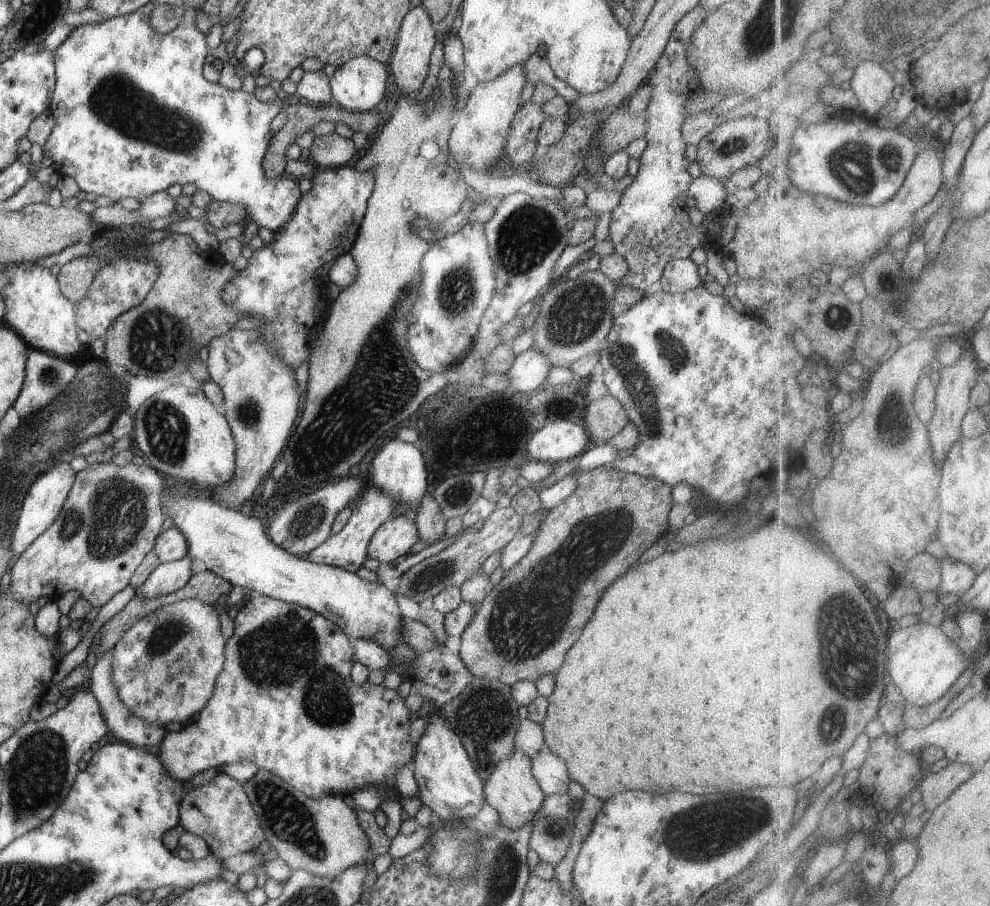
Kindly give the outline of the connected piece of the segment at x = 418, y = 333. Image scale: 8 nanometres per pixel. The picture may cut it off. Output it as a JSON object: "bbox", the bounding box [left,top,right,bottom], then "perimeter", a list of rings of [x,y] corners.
{"bbox":[408,223,494,380],"perimeter":[[[467,223],[457,234],[430,245],[422,258],[420,290],[408,332],[409,350],[419,368],[449,380],[454,369],[469,356],[479,335],[479,323],[494,296],[494,270],[484,223]]]}

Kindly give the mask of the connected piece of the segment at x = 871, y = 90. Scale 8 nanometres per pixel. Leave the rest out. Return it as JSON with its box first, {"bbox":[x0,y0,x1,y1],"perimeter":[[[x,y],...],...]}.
{"bbox":[852,59,899,118],"perimeter":[[[866,59],[855,67],[852,86],[861,101],[861,108],[856,113],[875,118],[893,98],[899,84],[895,74],[890,74],[881,63]]]}

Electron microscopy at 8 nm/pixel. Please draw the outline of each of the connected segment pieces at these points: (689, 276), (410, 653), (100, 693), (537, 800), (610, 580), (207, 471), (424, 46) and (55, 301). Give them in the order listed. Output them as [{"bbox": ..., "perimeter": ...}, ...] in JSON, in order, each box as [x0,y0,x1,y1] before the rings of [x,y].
[{"bbox":[660,258,704,294],"perimeter":[[[688,258],[668,262],[660,284],[664,293],[675,294],[698,288],[704,282],[698,274],[698,266]]]},{"bbox":[162,486,417,668],"perimeter":[[[171,486],[162,490],[162,506],[165,518],[172,518],[172,526],[184,534],[188,544],[188,557],[198,560],[210,571],[233,586],[240,586],[252,594],[263,595],[292,605],[302,606],[334,622],[350,640],[366,638],[378,642],[390,654],[394,667],[401,668],[414,660],[417,652],[402,640],[402,614],[394,593],[377,582],[368,582],[359,578],[356,573],[326,564],[318,564],[306,557],[294,556],[276,546],[266,534],[263,523],[258,518],[250,518],[236,510],[228,510],[212,498],[196,496],[174,496]]]},{"bbox":[90,649,166,748],"perimeter":[[[112,649],[108,650],[104,656],[97,657],[97,662],[94,664],[94,668],[90,670],[90,690],[94,694],[94,698],[98,700],[100,704],[100,714],[104,716],[104,722],[108,726],[108,730],[112,732],[112,735],[118,742],[126,742],[130,746],[144,746],[144,748],[150,746],[159,746],[162,742],[162,738],[166,736],[165,728],[158,728],[158,726],[148,725],[142,720],[138,720],[130,710],[126,710],[128,706],[124,706],[120,702],[120,696],[116,692],[116,686],[112,682]]]},{"bbox":[484,750,546,830],"perimeter":[[[514,750],[510,756],[506,756],[504,760],[500,760],[494,766],[492,774],[484,782],[485,802],[498,811],[501,826],[508,826],[512,830],[520,830],[542,808],[546,796],[536,783],[531,766],[531,759],[526,754],[522,754],[520,750]]]},{"bbox":[458,465,673,687],"perimeter":[[[610,465],[600,466],[594,468],[594,470],[586,470],[586,472],[576,472],[572,474],[575,481],[576,490],[574,490],[572,496],[568,496],[562,504],[552,508],[548,512],[548,516],[544,518],[538,531],[536,540],[532,542],[530,551],[524,558],[520,560],[513,568],[504,573],[502,580],[492,586],[492,590],[488,592],[488,596],[484,598],[484,601],[477,607],[477,610],[472,618],[470,625],[462,632],[460,651],[458,653],[459,658],[464,662],[466,670],[472,674],[473,678],[486,679],[486,680],[498,680],[502,682],[504,686],[512,687],[516,682],[528,680],[530,682],[536,682],[540,676],[557,675],[560,666],[564,663],[564,658],[568,653],[568,650],[580,639],[584,626],[590,622],[594,610],[600,598],[604,595],[604,592],[611,586],[618,578],[622,578],[632,566],[638,564],[638,560],[642,554],[650,549],[658,540],[668,534],[670,531],[668,524],[668,516],[670,510],[673,508],[671,490],[672,488],[656,478],[644,478],[644,476],[638,476],[638,474],[626,474],[624,472],[616,472]]]},{"bbox":[131,385,236,490],"perimeter":[[[170,385],[162,392],[148,398],[133,418],[134,429],[131,433],[133,449],[145,460],[146,465],[154,468],[158,474],[174,483],[188,482],[194,486],[210,486],[212,490],[228,484],[236,474],[236,444],[232,430],[226,422],[221,409],[204,396],[200,388],[188,388],[182,385]]]},{"bbox":[386,6,436,94],"perimeter":[[[424,6],[412,8],[412,10],[404,16],[404,20],[402,20],[394,51],[389,59],[389,63],[386,65],[389,73],[394,75],[394,82],[396,82],[398,88],[400,88],[404,94],[414,93],[423,88],[435,44],[436,32],[434,32],[434,26],[430,20],[430,16],[428,16],[428,12],[424,10]]]},{"bbox":[1,263,85,360],"perimeter":[[[32,263],[10,264],[4,268],[3,274],[10,278],[1,294],[5,305],[3,323],[20,334],[29,348],[74,360],[85,346],[78,340],[80,328],[76,319],[76,305],[64,297],[56,276],[50,269],[33,266]]]}]

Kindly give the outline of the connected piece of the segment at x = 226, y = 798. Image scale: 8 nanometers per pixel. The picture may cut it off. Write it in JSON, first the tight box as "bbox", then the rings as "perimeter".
{"bbox":[178,773,266,859],"perimeter":[[[218,773],[208,784],[190,790],[180,800],[178,816],[181,829],[202,838],[216,859],[230,858],[246,852],[256,853],[260,844],[266,840],[242,783],[226,774]]]}

